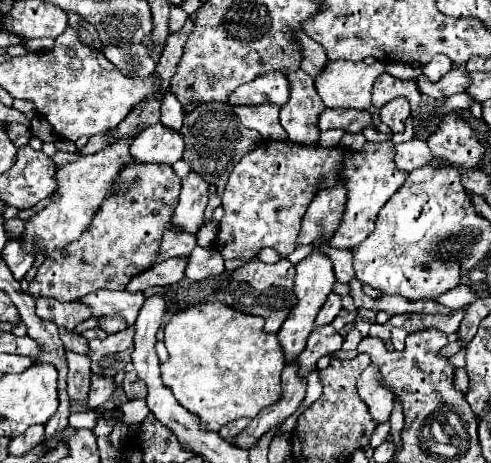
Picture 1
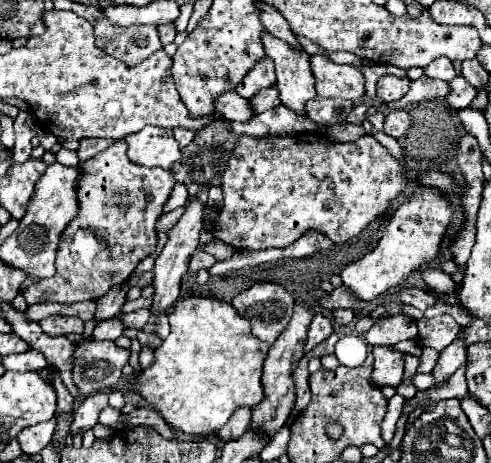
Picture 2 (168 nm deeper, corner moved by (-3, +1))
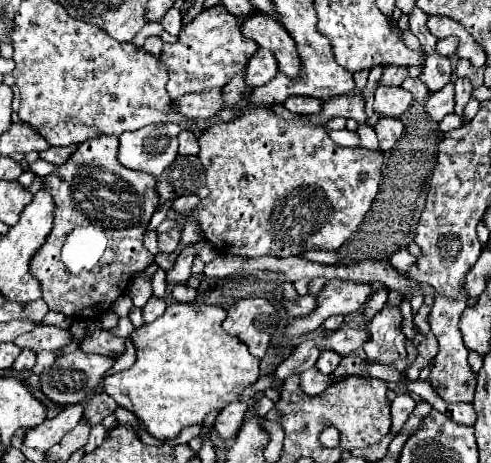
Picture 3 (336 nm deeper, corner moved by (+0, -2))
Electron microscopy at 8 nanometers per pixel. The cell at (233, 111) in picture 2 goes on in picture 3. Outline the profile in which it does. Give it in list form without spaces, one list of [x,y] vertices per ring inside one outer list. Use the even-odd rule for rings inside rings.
[[[207,89],[201,93],[179,97],[175,105],[177,111],[189,119],[209,119],[223,107],[221,89]]]

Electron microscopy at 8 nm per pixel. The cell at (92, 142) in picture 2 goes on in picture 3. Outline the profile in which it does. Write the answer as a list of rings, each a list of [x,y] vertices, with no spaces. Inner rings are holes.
[[[69,145],[69,147],[51,147],[51,149],[43,151],[41,157],[43,157],[45,161],[51,161],[51,163],[61,165],[65,159],[71,157],[71,153],[75,153],[75,147],[77,147],[77,145]]]

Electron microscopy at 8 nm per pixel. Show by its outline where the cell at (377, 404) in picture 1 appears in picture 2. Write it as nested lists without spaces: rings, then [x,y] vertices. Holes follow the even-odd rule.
[[[374,346],[374,372],[372,378],[378,386],[398,386],[404,374],[404,354],[392,346]]]

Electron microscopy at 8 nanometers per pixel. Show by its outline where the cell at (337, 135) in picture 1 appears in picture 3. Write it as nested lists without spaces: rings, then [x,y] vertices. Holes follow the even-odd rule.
[[[407,77],[407,79],[401,83],[401,87],[403,87],[403,89],[407,89],[407,91],[411,91],[415,101],[423,101],[425,97],[429,97],[429,95],[431,95],[431,91],[429,91],[429,89],[425,89],[425,85],[423,85],[419,79],[411,79],[411,77]]]

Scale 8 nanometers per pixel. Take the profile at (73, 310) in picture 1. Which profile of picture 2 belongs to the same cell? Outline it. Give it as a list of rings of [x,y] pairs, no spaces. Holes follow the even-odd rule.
[[[46,318],[40,322],[40,328],[48,336],[68,336],[68,334],[84,334],[84,322],[80,318]]]

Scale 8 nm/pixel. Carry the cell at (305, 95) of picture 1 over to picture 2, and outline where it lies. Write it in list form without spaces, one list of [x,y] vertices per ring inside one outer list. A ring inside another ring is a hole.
[[[262,32],[262,44],[266,56],[270,56],[276,64],[276,86],[280,90],[282,104],[296,114],[304,114],[304,102],[316,96],[310,56],[304,50],[292,48],[288,42],[272,36],[270,32]]]

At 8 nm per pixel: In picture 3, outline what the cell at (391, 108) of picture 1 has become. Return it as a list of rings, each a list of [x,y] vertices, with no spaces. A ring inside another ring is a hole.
[[[381,117],[375,125],[377,137],[379,137],[379,149],[387,151],[395,145],[395,141],[401,137],[403,133],[403,123],[401,119],[389,119],[389,117]]]

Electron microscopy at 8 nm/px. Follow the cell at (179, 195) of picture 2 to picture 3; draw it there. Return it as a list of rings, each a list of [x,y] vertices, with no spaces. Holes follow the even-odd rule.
[[[173,200],[168,201],[163,206],[158,208],[149,221],[149,225],[147,225],[147,230],[152,231],[155,230],[157,225],[166,219],[166,215],[170,209],[172,209]]]

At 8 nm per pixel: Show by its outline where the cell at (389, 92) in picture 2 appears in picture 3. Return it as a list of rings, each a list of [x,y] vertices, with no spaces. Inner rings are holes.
[[[379,85],[375,91],[375,103],[373,109],[381,117],[399,117],[409,105],[411,105],[411,93],[399,87],[387,87]]]

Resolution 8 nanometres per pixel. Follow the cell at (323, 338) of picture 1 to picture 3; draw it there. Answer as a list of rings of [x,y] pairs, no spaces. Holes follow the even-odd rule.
[[[325,349],[325,351],[321,351],[315,367],[317,367],[321,373],[327,373],[327,375],[329,375],[329,373],[335,371],[335,367],[341,363],[341,359],[343,359],[343,357],[337,357],[337,353],[333,353],[331,349]]]

